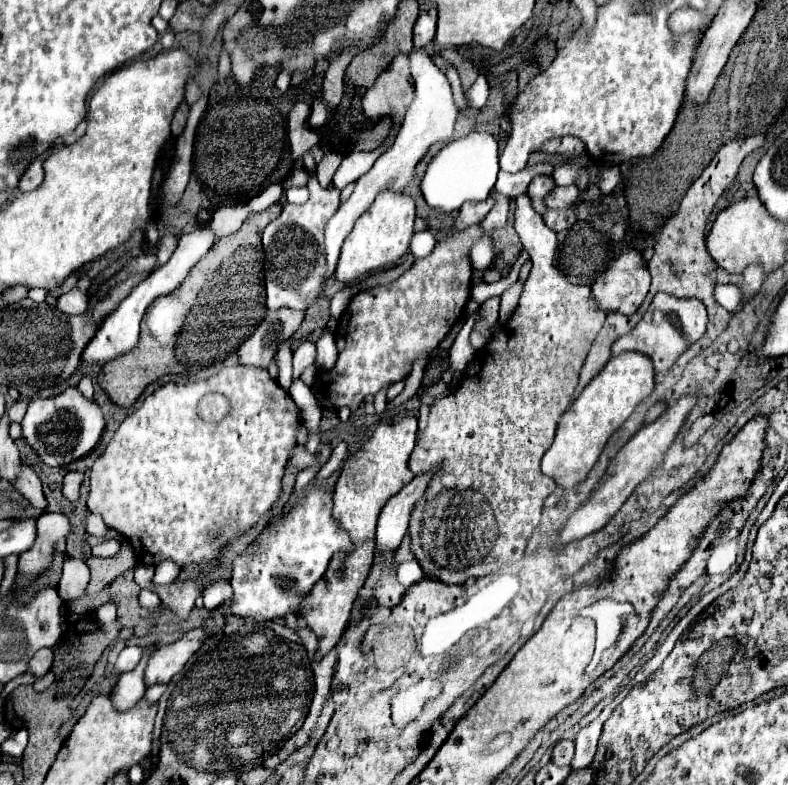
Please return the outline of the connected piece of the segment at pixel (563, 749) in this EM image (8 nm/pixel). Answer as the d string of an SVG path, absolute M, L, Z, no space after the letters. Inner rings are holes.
M554 746L552 750L552 762L556 766L570 766L570 760L574 756L574 746Z

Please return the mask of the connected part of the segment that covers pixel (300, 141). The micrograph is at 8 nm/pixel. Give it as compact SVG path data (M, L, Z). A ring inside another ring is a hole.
M296 102L290 110L288 138L294 158L300 158L306 150L314 148L320 142L320 132L312 130L307 124L310 114L311 106L304 102Z

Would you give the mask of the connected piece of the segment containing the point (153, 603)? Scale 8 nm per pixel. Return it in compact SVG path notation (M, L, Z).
M142 590L140 592L140 606L144 606L144 608L158 608L160 606L158 594L152 592L152 590Z

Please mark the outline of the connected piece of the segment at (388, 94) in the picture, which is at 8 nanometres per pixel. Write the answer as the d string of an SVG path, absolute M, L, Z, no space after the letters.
M396 56L386 72L382 72L376 84L366 90L362 108L372 118L390 117L401 127L404 114L414 98L414 84L408 70L408 58Z

